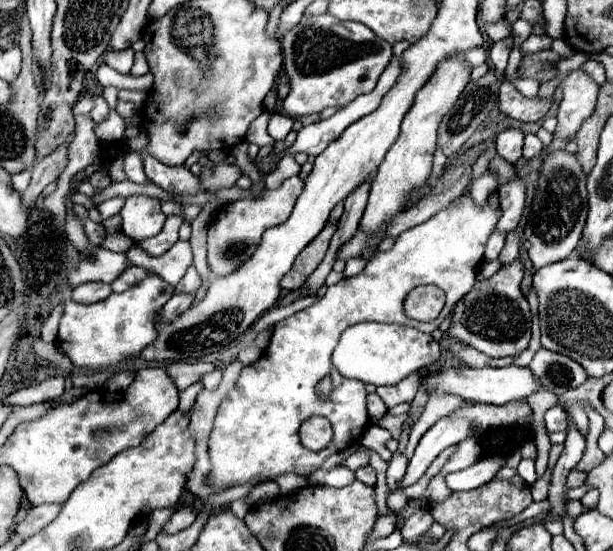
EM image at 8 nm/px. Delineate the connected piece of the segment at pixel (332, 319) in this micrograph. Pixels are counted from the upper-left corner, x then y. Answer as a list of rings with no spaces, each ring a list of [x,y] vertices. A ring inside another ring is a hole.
[[[465,193],[459,199],[455,199],[449,207],[445,207],[443,211],[433,215],[429,221],[403,231],[397,237],[391,251],[375,253],[373,259],[367,263],[367,267],[359,275],[341,279],[337,285],[331,285],[327,289],[327,293],[315,305],[277,323],[273,327],[269,347],[263,351],[259,361],[255,361],[249,367],[243,367],[235,387],[227,393],[227,397],[219,405],[215,425],[213,425],[213,431],[209,437],[209,457],[211,457],[211,467],[213,467],[211,483],[217,487],[231,487],[231,485],[241,485],[255,475],[263,475],[265,479],[275,479],[281,473],[309,475],[311,471],[315,471],[321,465],[321,461],[325,457],[341,451],[343,447],[355,445],[369,425],[369,415],[367,415],[367,407],[365,407],[367,393],[365,393],[363,383],[359,383],[357,379],[347,379],[347,377],[339,375],[339,371],[335,371],[335,365],[331,363],[331,353],[339,341],[339,335],[349,325],[355,325],[359,321],[411,325],[425,333],[435,331],[441,325],[441,321],[451,313],[455,303],[473,287],[475,277],[477,277],[477,267],[483,263],[483,251],[485,251],[487,237],[495,229],[499,217],[501,217],[501,207],[493,207],[489,201],[485,205],[477,205],[471,199],[471,195]],[[427,283],[433,283],[433,285],[445,289],[447,303],[435,321],[415,323],[413,319],[403,315],[403,295],[407,295],[407,291],[411,291],[411,287],[427,285]],[[323,377],[331,377],[331,381],[333,381],[333,391],[327,401],[321,401],[315,395],[315,385]],[[313,415],[321,415],[321,417],[329,419],[329,423],[333,427],[331,443],[323,451],[317,451],[317,453],[305,449],[299,443],[299,427],[305,419],[309,419]]]

